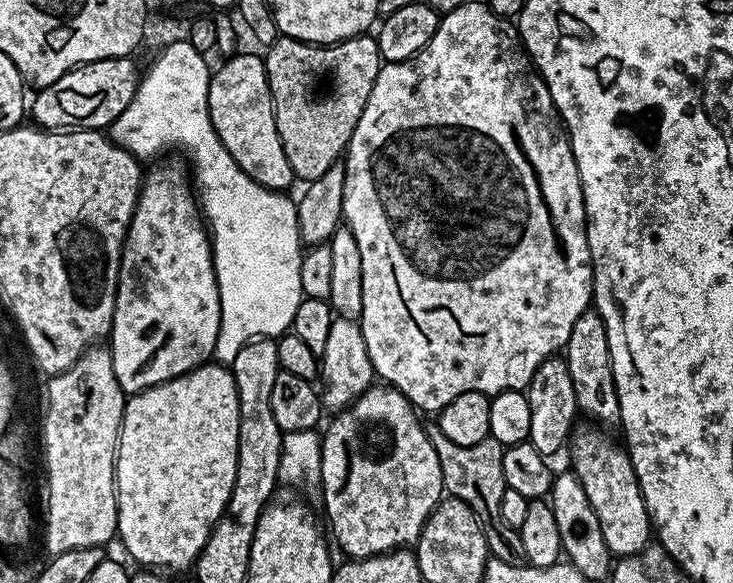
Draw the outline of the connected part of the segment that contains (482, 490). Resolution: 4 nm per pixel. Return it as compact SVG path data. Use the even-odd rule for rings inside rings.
M429 423L427 430L430 442L438 454L438 462L442 466L445 493L466 502L466 506L470 506L470 510L474 510L484 531L488 551L495 559L506 562L510 566L525 566L520 533L517 529L506 526L506 522L502 522L500 513L502 494L505 490L502 478L502 454L505 445L489 438L474 446L458 446L458 442L450 442L450 438L446 438L446 434L442 434L439 423Z

